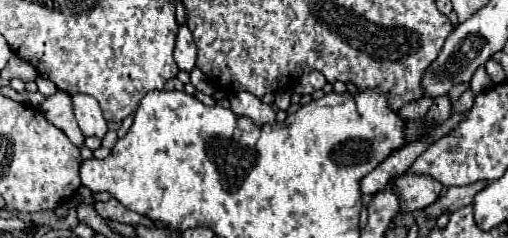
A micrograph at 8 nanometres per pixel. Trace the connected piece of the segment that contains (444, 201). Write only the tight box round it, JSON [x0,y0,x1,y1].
[424,180,488,220]

